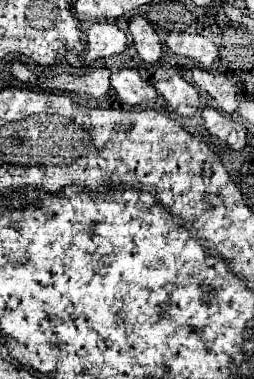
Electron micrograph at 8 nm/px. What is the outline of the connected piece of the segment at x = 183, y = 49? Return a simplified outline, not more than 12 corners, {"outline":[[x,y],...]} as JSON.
{"outline":[[171,32],[163,44],[211,68],[219,48],[201,34]]}

